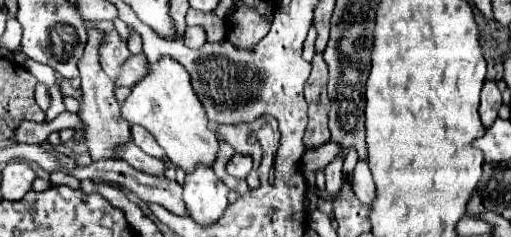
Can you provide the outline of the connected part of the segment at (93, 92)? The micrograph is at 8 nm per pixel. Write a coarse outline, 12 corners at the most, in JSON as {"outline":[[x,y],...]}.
{"outline":[[89,31],[79,59],[83,143],[93,161],[131,141]]}

